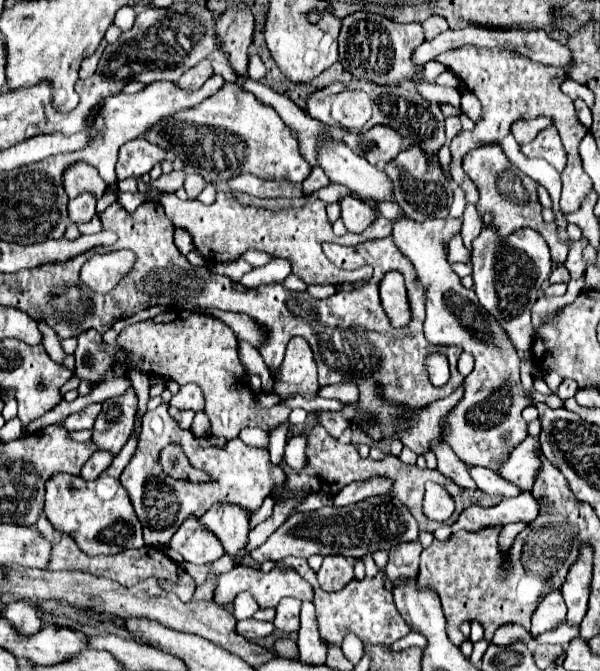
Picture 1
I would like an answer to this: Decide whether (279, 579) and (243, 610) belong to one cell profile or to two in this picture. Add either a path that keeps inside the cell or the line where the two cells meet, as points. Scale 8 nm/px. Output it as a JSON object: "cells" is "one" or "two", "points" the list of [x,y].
{"cells":"two","points":[[230,607],[236,596],[240,592],[246,591],[253,594],[260,608]]}

